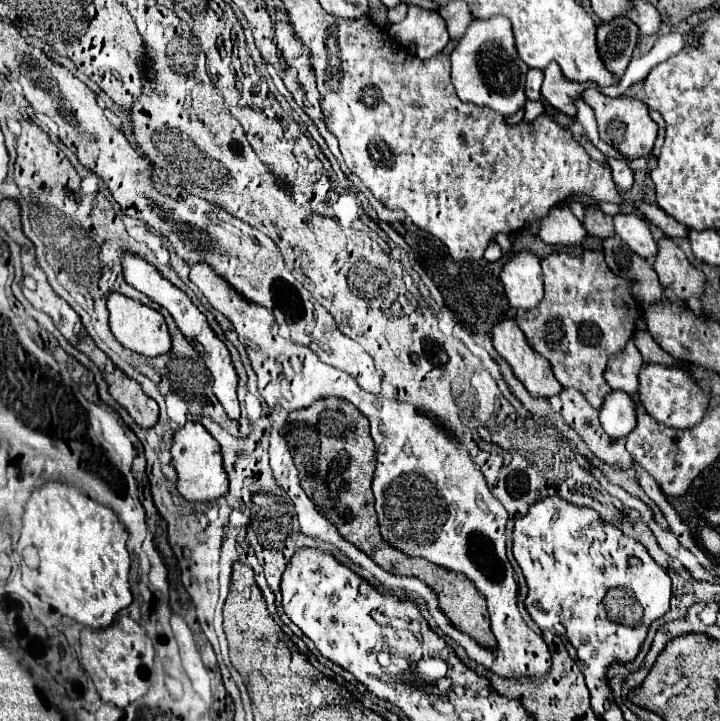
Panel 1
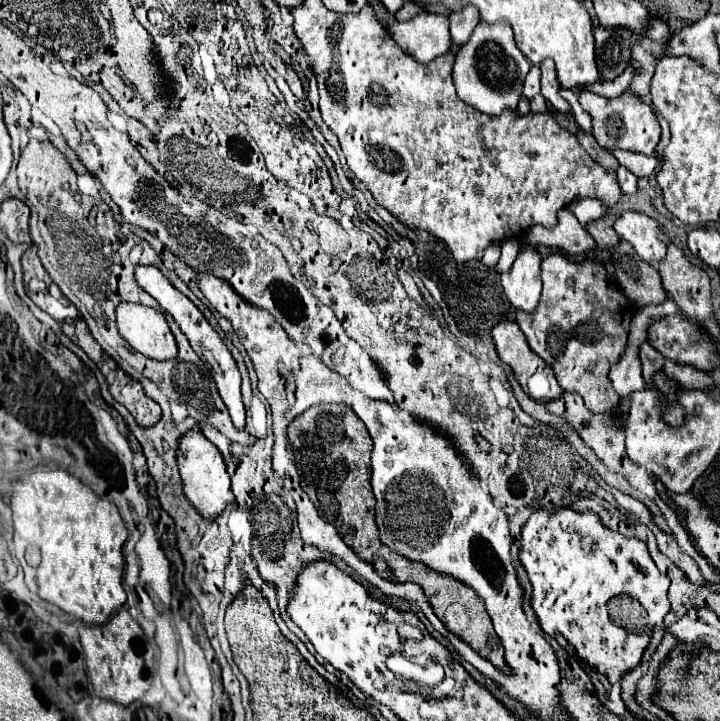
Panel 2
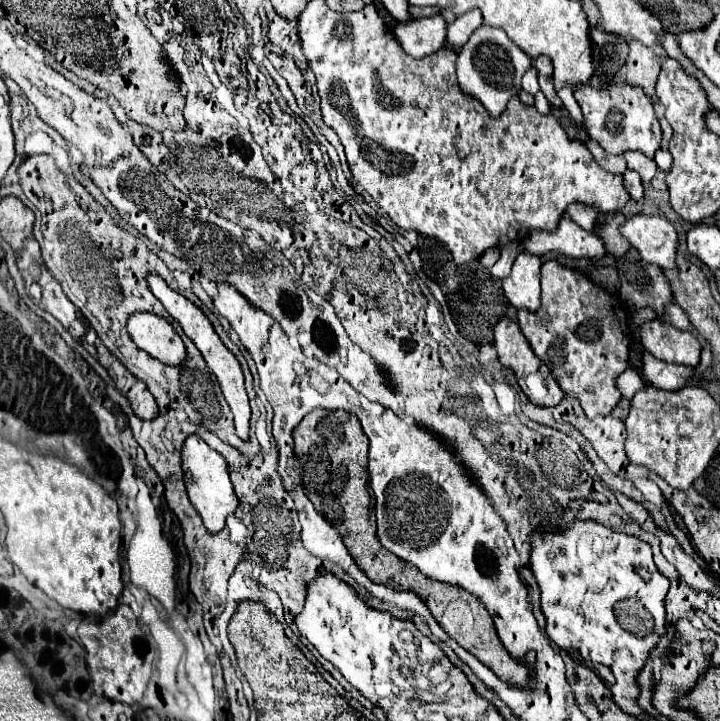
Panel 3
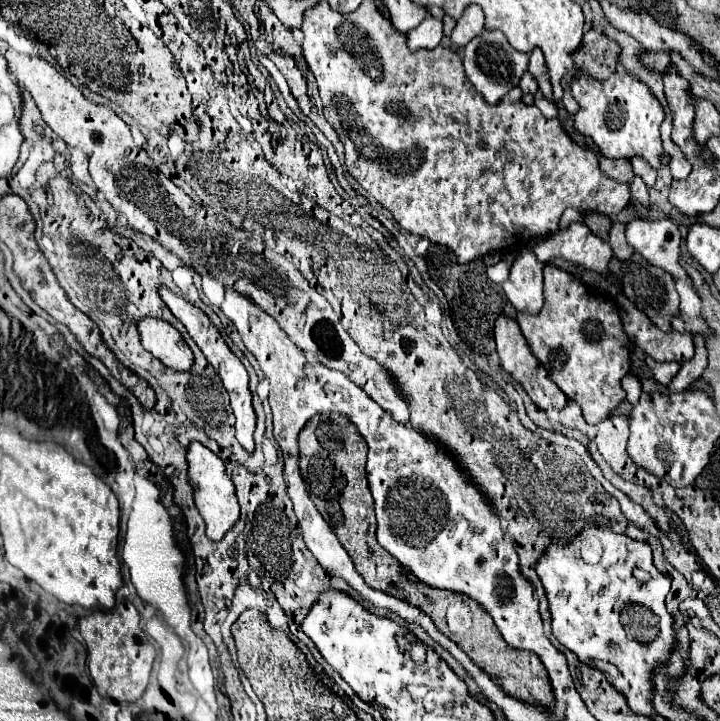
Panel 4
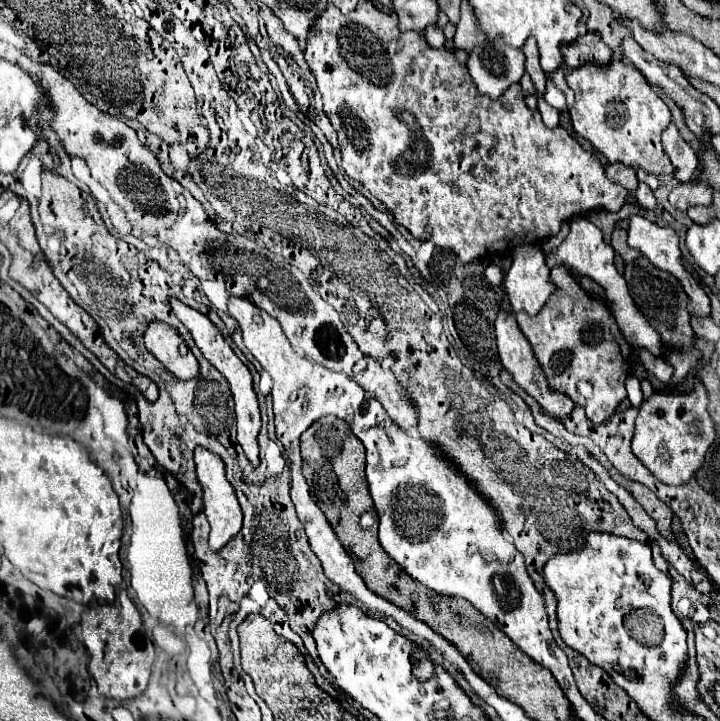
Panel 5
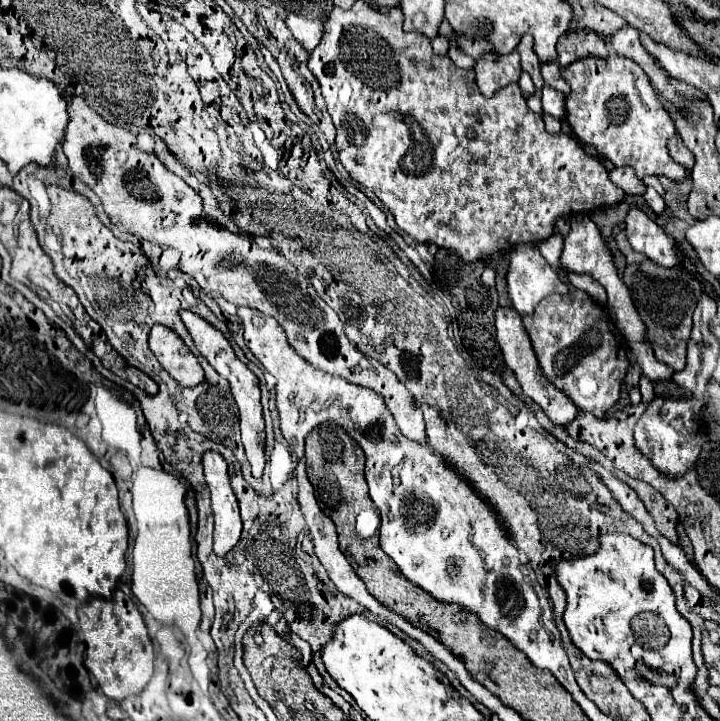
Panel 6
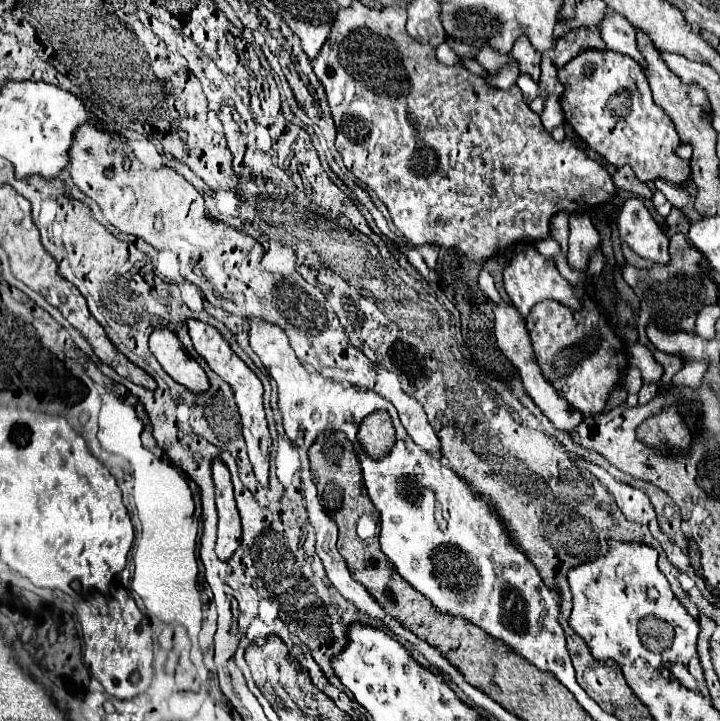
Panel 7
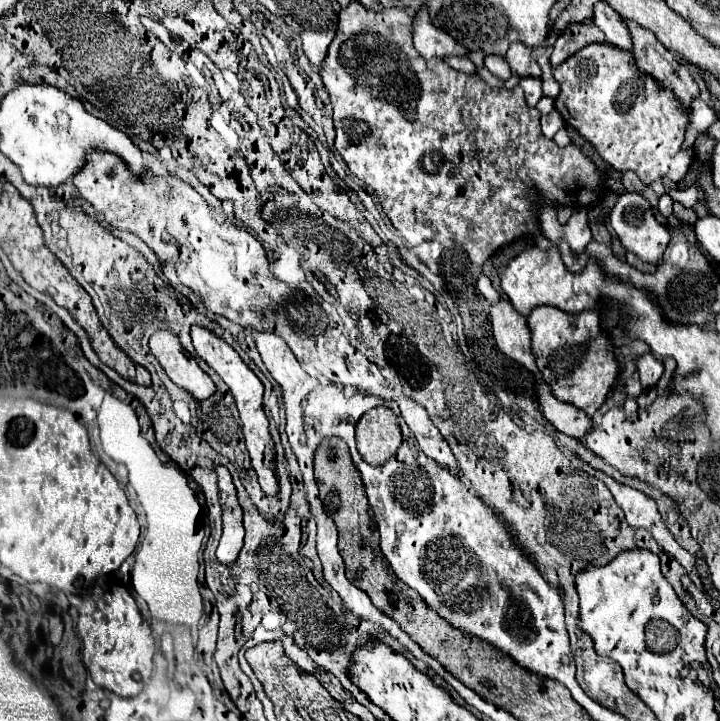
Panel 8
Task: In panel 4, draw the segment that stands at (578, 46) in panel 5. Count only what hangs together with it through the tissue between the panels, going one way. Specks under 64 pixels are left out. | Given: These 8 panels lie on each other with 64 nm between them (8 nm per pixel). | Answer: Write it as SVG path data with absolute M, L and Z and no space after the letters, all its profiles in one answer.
M592 28L584 34L584 40L572 54L572 60L584 74L594 78L608 78L608 74L616 70L618 54L618 44L608 40L600 30Z

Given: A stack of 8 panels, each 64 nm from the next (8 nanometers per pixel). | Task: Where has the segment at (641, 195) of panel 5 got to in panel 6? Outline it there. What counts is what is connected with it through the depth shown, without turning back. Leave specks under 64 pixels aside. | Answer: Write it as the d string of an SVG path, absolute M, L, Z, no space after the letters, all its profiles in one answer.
M648 188L648 190L646 190L644 200L650 204L650 208L652 208L656 214L664 214L664 212L666 212L666 202L664 202L664 198L662 198L654 188Z

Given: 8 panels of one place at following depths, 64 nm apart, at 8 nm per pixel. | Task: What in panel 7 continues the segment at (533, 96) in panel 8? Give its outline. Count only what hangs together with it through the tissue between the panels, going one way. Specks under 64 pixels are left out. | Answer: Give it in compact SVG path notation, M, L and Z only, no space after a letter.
M522 74L522 76L518 78L518 86L520 86L520 90L522 90L522 94L524 94L524 100L526 100L528 104L538 96L538 84L536 84L532 78L528 78L528 74Z

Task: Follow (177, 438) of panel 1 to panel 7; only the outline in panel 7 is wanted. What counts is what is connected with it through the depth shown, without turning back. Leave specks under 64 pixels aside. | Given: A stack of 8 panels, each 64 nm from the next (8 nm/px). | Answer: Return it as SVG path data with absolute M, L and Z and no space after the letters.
M220 458L212 460L212 478L216 486L216 508L218 508L218 542L216 542L216 556L220 560L230 560L236 548L242 542L242 526L240 514L234 500L234 488L230 480L228 468L222 464Z

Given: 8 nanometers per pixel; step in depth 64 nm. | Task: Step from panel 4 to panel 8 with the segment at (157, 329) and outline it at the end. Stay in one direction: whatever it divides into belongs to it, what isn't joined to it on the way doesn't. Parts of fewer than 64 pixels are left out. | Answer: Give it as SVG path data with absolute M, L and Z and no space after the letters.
M156 332L150 338L150 352L166 370L168 378L192 394L198 402L208 400L216 388L212 378L196 364L196 360L180 344L172 332Z

